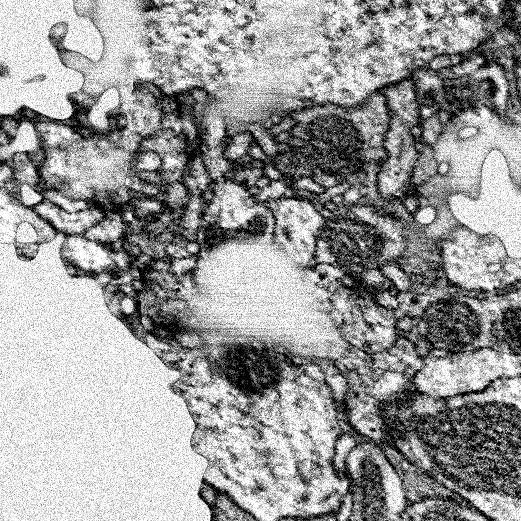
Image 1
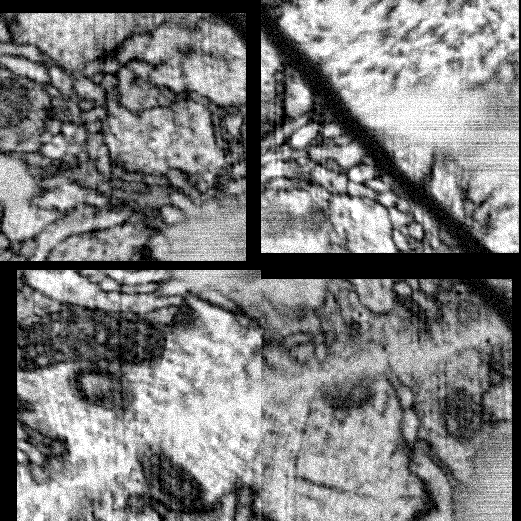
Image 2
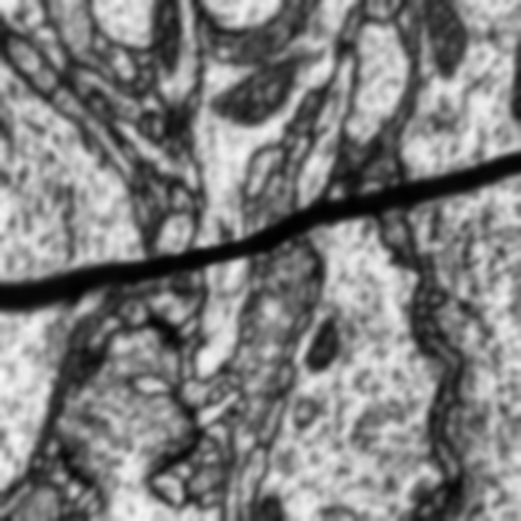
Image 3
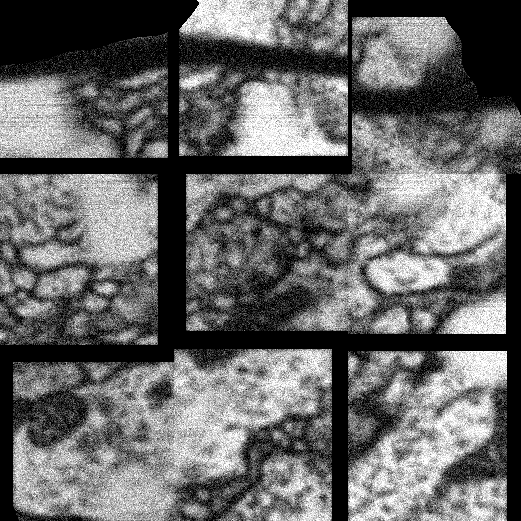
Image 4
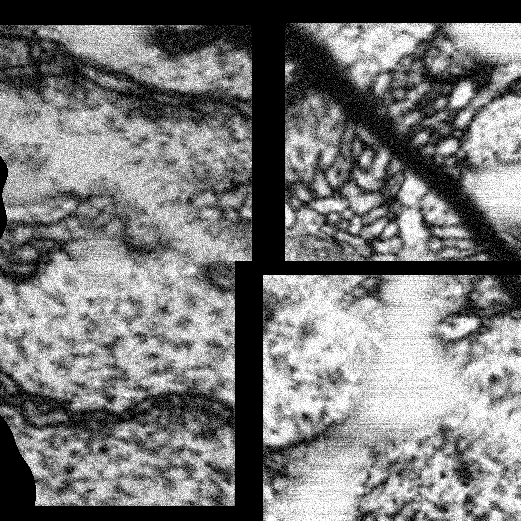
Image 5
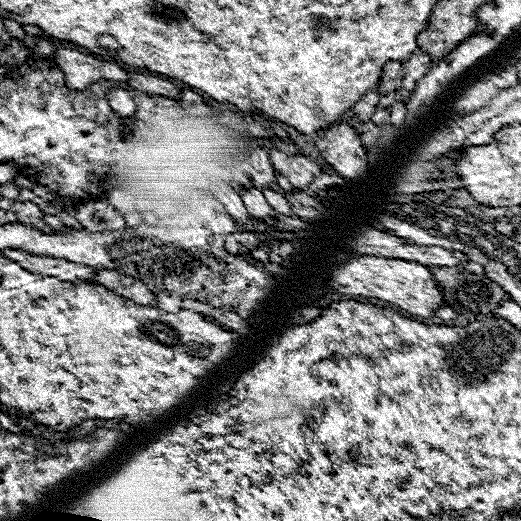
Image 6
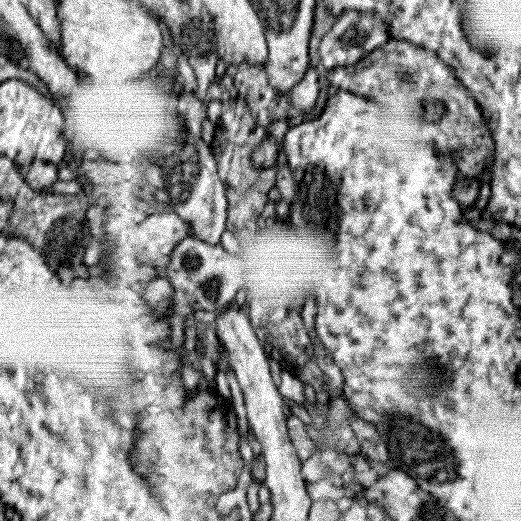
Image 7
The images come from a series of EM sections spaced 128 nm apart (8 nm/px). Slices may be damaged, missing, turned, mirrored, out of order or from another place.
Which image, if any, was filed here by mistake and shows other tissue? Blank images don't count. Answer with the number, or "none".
none

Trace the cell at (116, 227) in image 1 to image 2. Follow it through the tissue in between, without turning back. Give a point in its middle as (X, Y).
(118, 248)

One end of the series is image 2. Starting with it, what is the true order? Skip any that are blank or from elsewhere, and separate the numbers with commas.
2, 1, 7, 4, 3, 6, 5

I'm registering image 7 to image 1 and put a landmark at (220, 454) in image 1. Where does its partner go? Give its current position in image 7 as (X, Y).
(432, 182)

